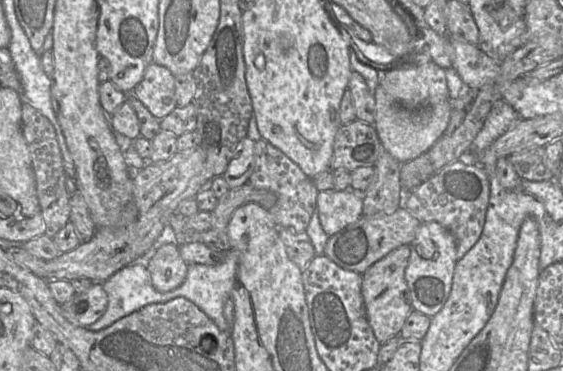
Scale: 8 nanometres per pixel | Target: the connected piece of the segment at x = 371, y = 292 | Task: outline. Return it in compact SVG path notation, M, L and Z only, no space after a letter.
M409 245L399 246L372 264L362 274L361 293L367 320L379 343L383 343L393 336L398 336L405 320L413 311L404 275L409 256Z

